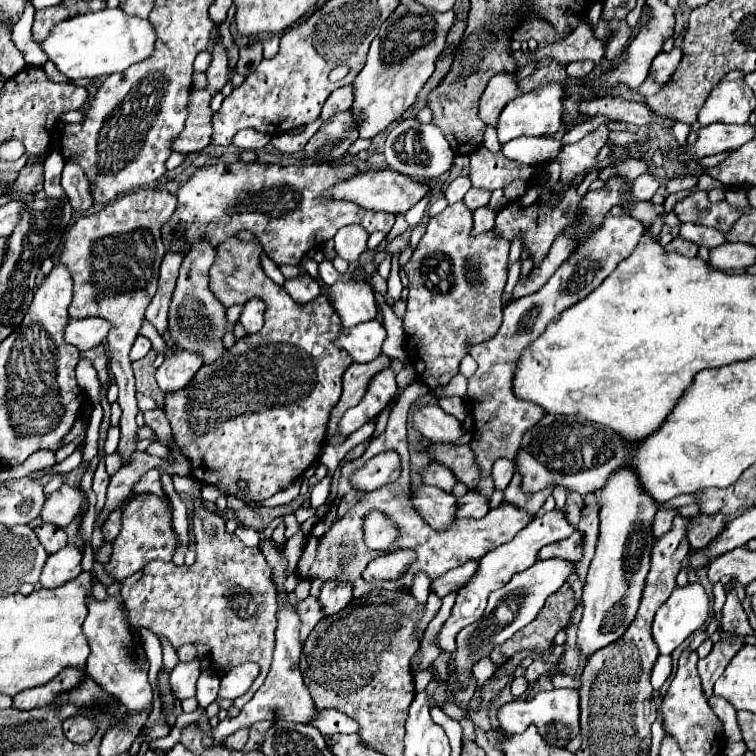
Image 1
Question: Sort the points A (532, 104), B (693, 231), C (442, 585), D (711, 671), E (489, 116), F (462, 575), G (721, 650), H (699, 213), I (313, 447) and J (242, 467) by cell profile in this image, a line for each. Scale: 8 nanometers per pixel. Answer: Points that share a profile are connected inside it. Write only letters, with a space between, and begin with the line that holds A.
A
B
C F
D G
E
H
I J

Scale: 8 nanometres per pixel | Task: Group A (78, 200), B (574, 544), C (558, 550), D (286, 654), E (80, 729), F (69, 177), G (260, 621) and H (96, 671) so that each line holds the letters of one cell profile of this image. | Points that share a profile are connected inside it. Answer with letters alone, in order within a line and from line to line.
A F
B C
D
E
G
H

